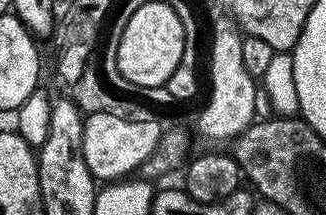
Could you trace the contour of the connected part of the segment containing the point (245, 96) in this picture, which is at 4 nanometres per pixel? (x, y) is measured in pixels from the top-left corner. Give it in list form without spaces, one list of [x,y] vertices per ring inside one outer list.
[[[228,17],[221,20],[213,27],[213,48],[207,51],[207,71],[209,67],[209,104],[197,115],[197,131],[205,139],[226,139],[232,141],[242,135],[252,123],[253,115],[257,111],[257,95],[259,99],[259,83],[247,69],[243,69],[243,35],[236,23]]]

